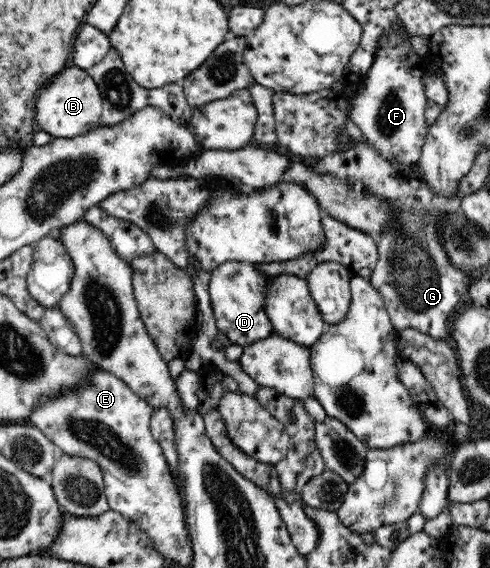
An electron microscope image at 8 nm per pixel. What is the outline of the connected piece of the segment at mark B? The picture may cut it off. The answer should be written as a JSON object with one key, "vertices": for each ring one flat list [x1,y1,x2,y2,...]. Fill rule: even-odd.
{"vertices":[[69,64,66,70,62,70,39,92,40,94,36,94,38,102,35,104,36,129,48,132,52,137,74,138,101,125,102,97,94,79,88,75,86,69]]}

